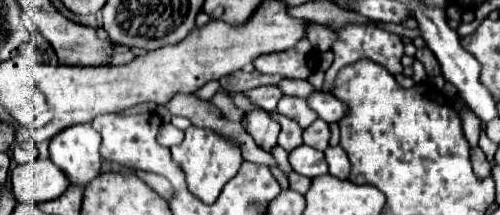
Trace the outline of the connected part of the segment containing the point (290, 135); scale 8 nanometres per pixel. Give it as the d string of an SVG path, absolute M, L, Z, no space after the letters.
M270 112L270 114L272 114L272 116L280 122L280 126L282 126L278 144L280 144L286 152L292 152L294 148L298 148L298 146L302 144L302 130L300 130L300 126L296 126L296 122L292 122L290 118L284 118L284 116L276 114L276 112Z

